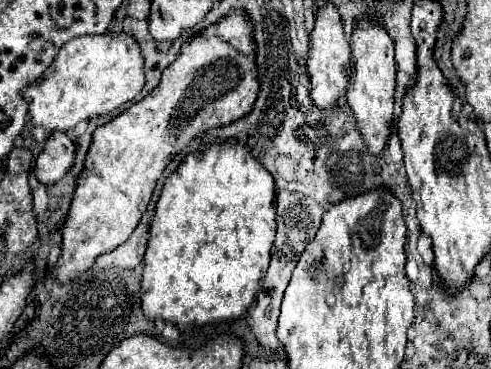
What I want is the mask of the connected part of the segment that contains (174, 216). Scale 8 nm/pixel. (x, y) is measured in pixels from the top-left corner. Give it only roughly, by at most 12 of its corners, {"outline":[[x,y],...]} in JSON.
{"outline":[[239,141],[165,179],[145,315],[183,331],[251,307],[275,183]]}

